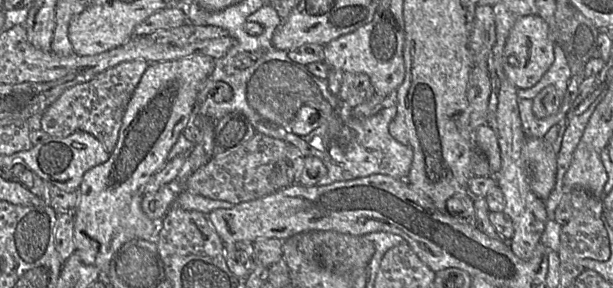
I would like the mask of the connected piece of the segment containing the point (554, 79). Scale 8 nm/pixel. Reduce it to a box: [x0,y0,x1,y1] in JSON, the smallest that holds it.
[518,43,571,100]

